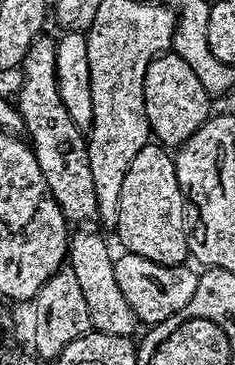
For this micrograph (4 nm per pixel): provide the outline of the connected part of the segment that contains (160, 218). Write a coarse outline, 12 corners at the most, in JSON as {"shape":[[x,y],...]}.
{"shape":[[149,141],[122,177],[114,234],[164,267],[190,259],[175,158]]}

